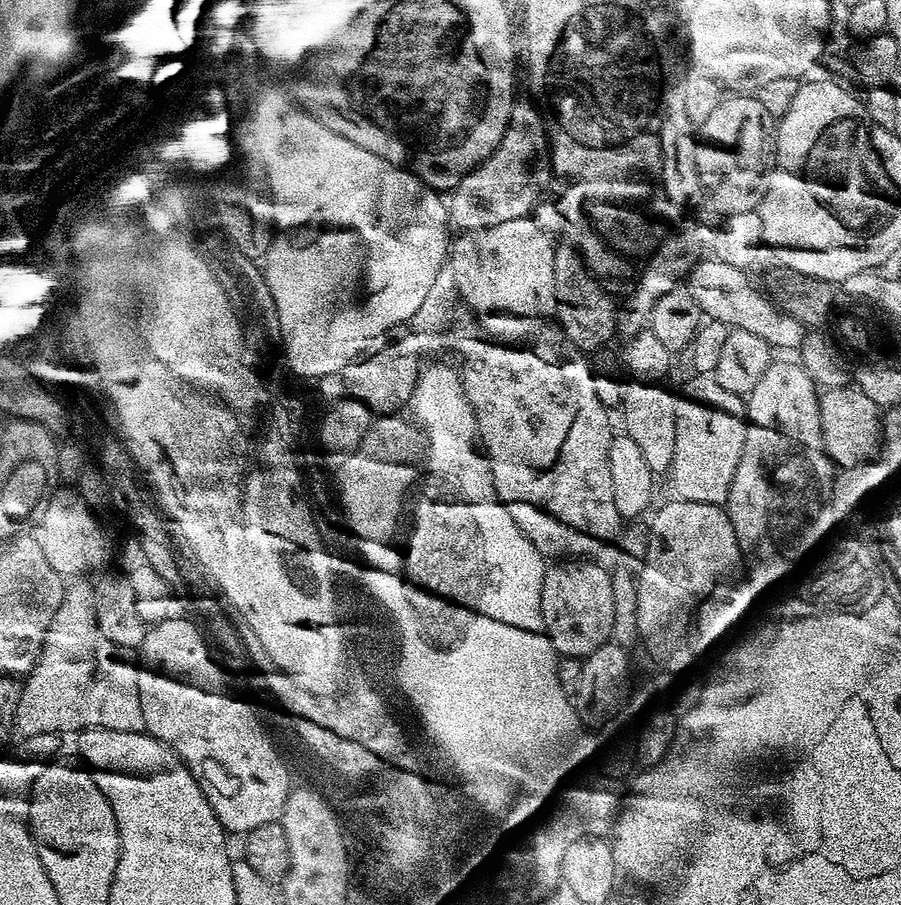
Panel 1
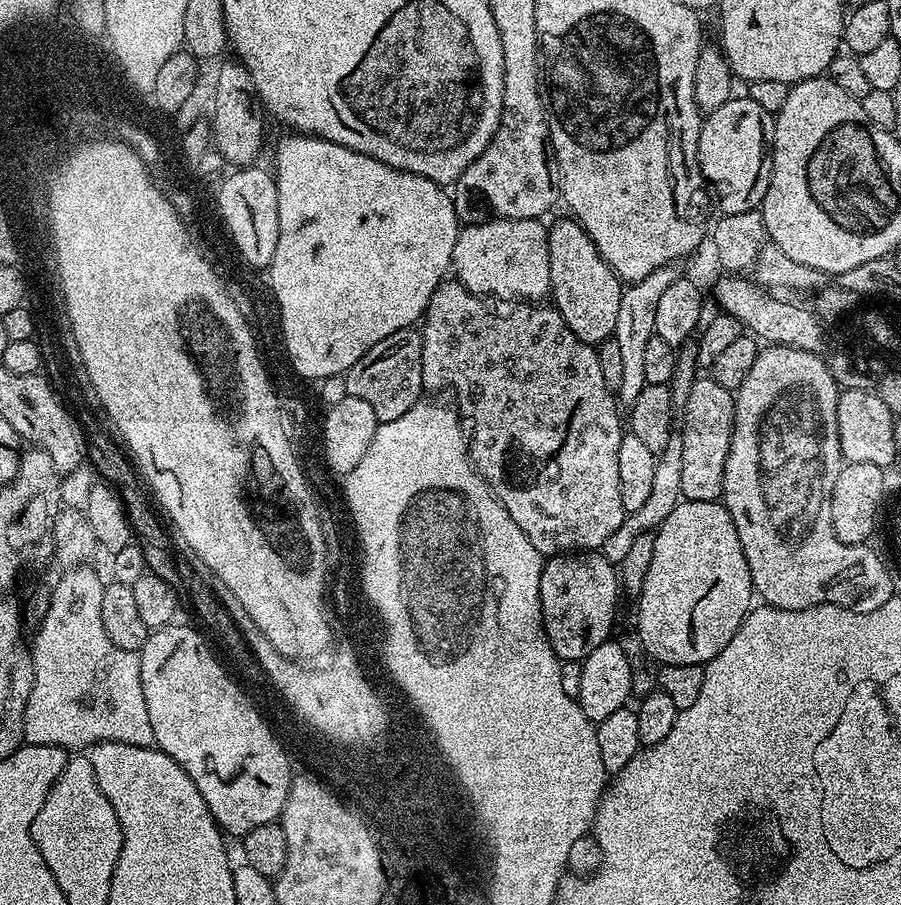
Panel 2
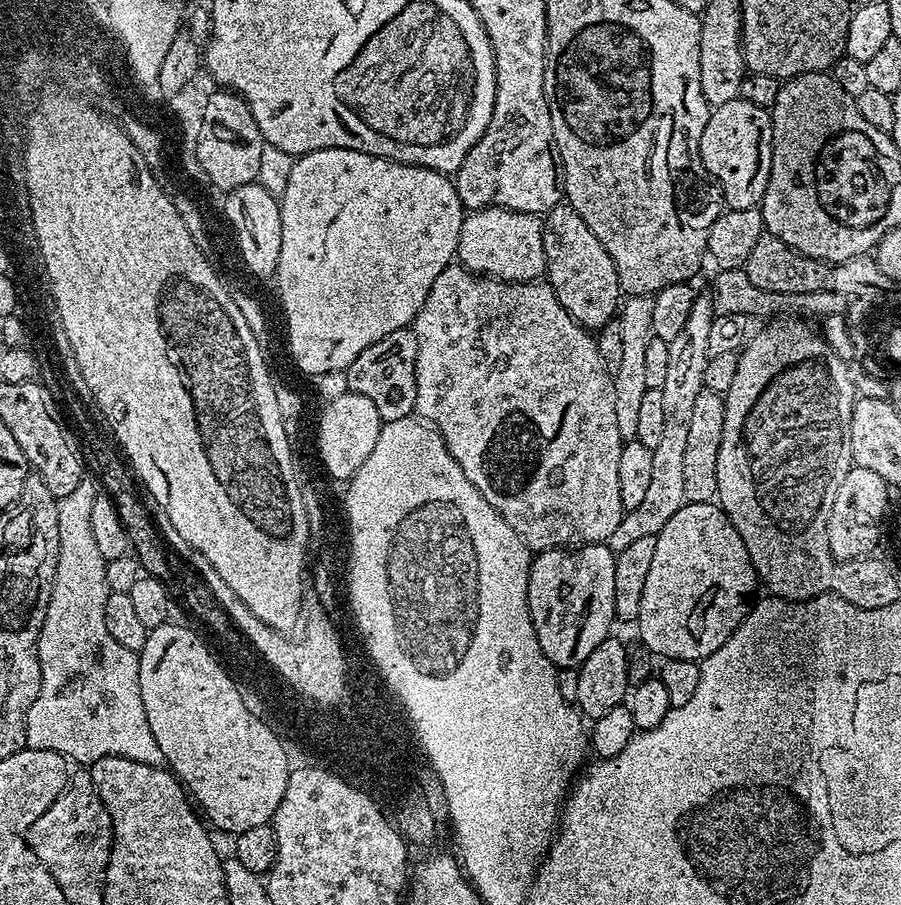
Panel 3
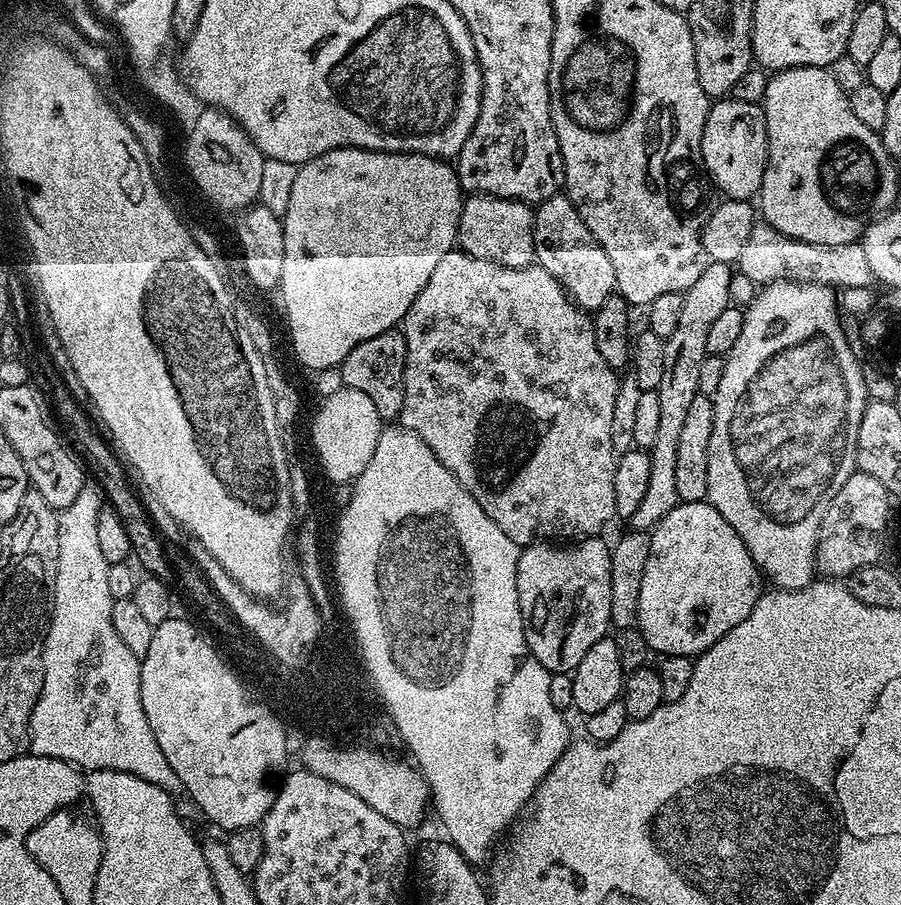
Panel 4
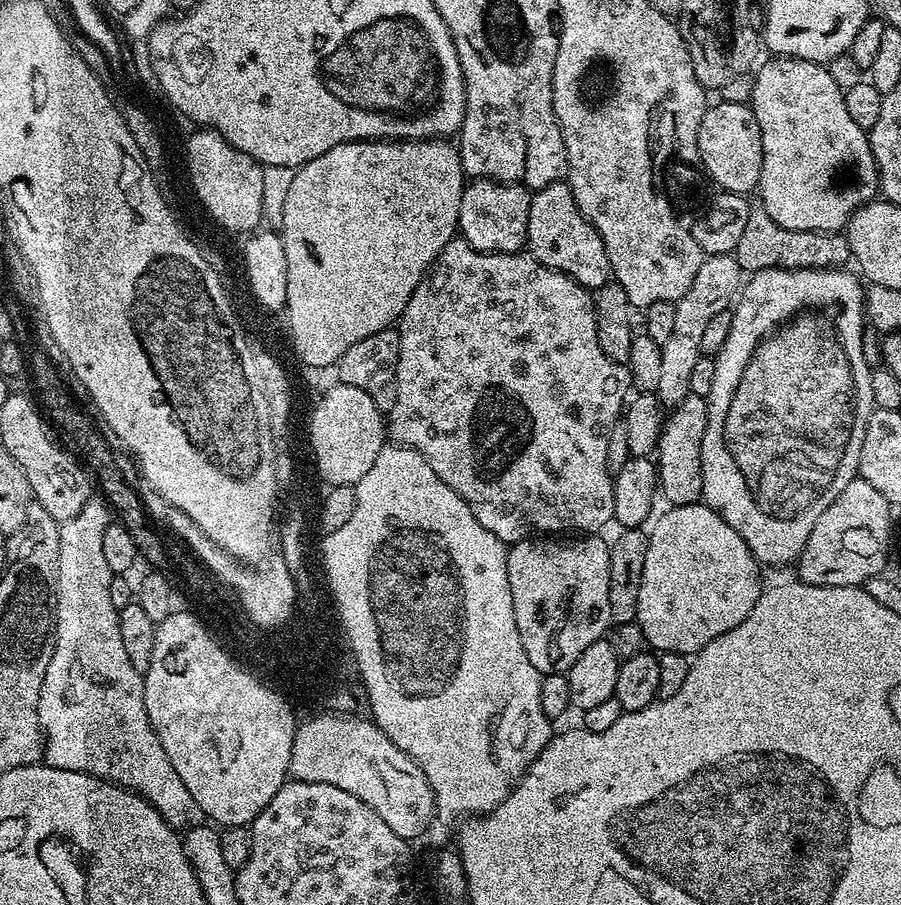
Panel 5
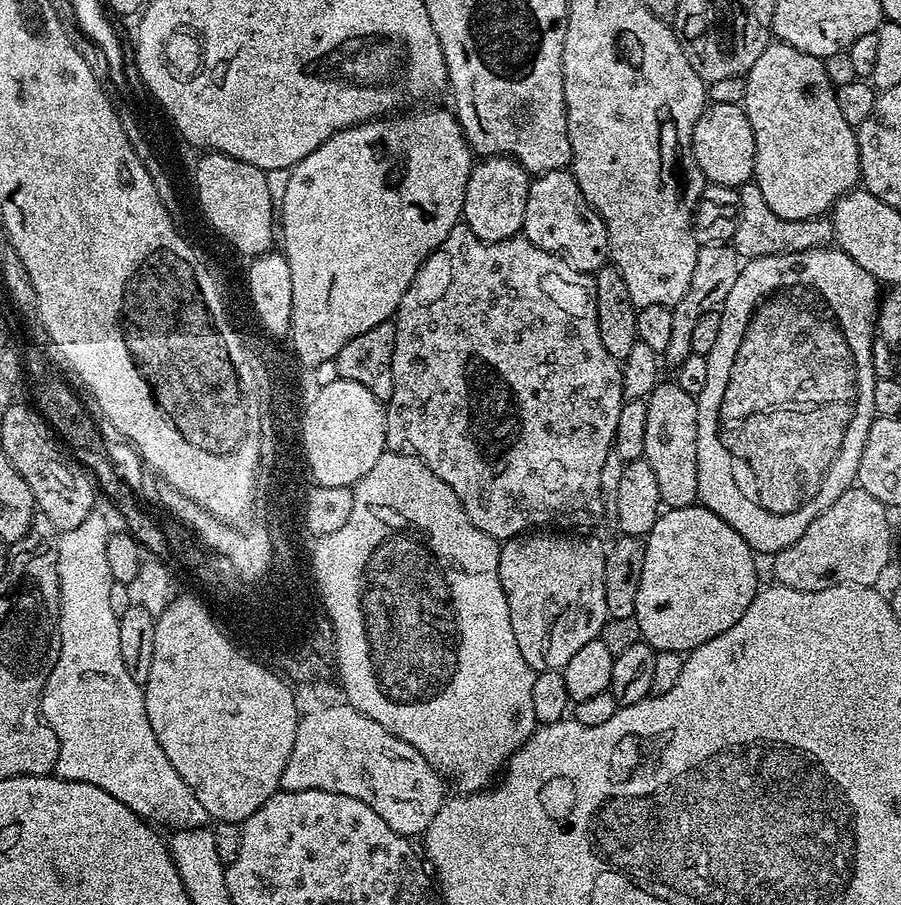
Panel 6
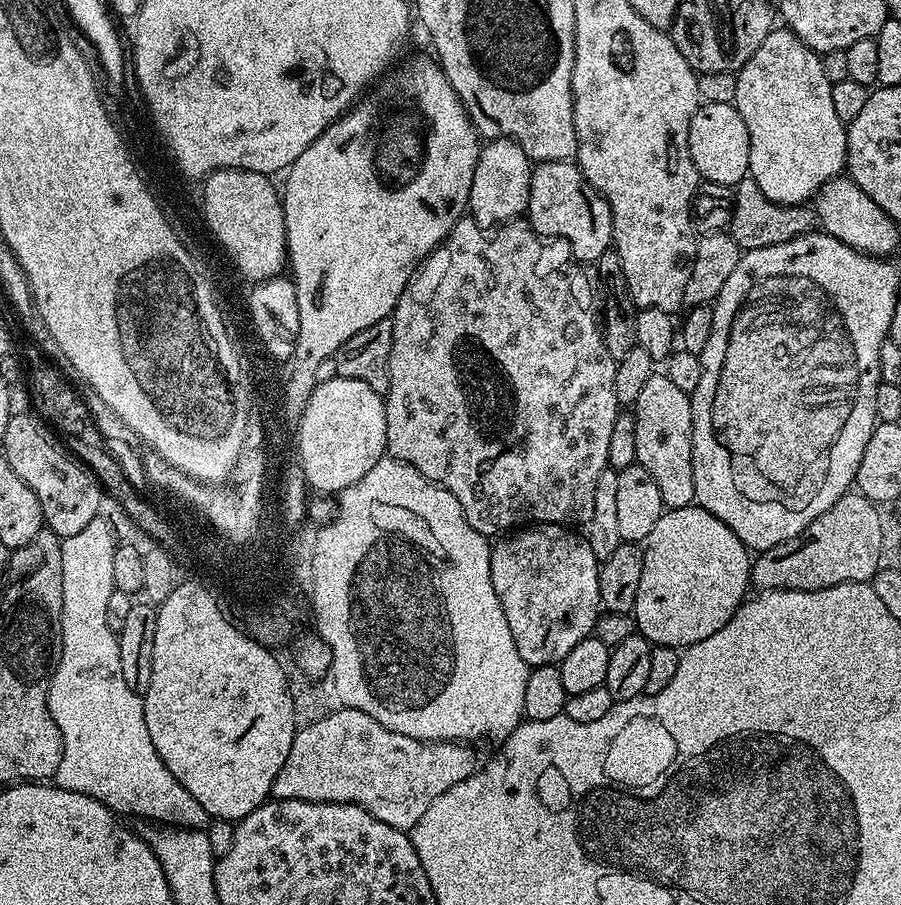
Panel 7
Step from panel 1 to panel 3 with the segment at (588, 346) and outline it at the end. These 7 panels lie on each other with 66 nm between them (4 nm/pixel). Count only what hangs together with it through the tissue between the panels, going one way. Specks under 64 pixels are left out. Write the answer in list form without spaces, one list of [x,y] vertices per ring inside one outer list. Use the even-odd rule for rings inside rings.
[[[566,202],[556,204],[546,213],[542,220],[542,250],[547,283],[551,284],[558,302],[574,318],[576,324],[589,330],[599,330],[613,321],[622,303],[622,293],[618,282],[618,270],[610,254],[598,242],[594,230],[582,222],[582,218]]]

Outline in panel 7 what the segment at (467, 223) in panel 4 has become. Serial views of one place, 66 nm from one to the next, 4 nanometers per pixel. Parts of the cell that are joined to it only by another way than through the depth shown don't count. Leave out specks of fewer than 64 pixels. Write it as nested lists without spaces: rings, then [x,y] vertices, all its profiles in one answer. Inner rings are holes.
[[[490,140],[481,147],[478,166],[474,166],[474,182],[470,182],[470,198],[467,211],[471,219],[475,220],[485,230],[495,230],[501,224],[507,224],[523,217],[528,210],[530,198],[530,178],[532,177],[533,161],[528,159],[526,150],[518,146],[515,140]]]

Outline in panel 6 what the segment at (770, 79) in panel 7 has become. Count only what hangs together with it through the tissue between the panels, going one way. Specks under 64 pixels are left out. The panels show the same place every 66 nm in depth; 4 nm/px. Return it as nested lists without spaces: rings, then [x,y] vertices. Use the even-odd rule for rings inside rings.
[[[770,42],[766,46],[766,50],[762,50],[762,54],[758,54],[758,62],[754,62],[754,66],[750,66],[750,70],[744,76],[744,85],[746,94],[742,107],[746,118],[750,118],[750,130],[754,130],[754,142],[756,143],[754,183],[762,190],[762,198],[766,198],[766,206],[770,206],[770,210],[774,210],[774,214],[778,214],[778,218],[790,218],[791,220],[814,219],[831,213],[832,207],[837,201],[861,183],[860,147],[856,141],[854,126],[850,122],[846,122],[846,118],[842,118],[842,110],[838,110],[836,89],[826,78],[823,59],[806,54],[802,50],[794,50],[794,46],[789,44]]]

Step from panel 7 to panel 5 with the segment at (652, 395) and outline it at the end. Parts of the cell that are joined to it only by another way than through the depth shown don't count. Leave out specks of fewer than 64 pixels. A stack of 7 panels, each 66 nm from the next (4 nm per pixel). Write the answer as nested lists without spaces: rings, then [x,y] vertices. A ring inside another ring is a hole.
[[[688,395],[667,413],[654,453],[658,488],[669,505],[694,504],[702,497],[702,434],[706,434],[708,402],[705,397]]]

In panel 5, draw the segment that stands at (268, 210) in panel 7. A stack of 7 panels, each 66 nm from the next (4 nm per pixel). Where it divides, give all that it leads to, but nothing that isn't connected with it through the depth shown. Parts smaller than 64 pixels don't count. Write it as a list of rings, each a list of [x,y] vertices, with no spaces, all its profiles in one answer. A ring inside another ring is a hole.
[[[197,129],[185,144],[186,156],[192,160],[194,182],[212,214],[224,224],[238,224],[249,233],[255,231],[263,221],[264,166],[211,129]]]

